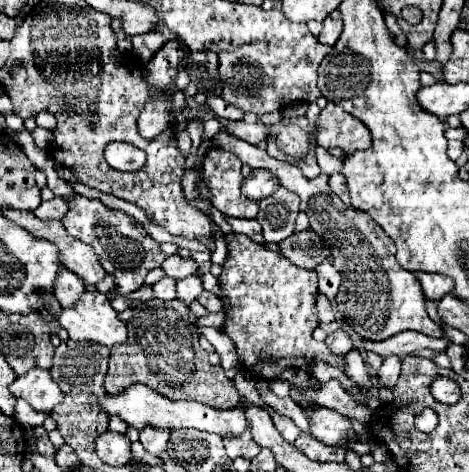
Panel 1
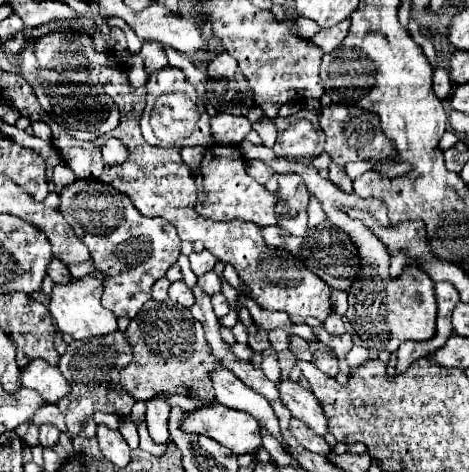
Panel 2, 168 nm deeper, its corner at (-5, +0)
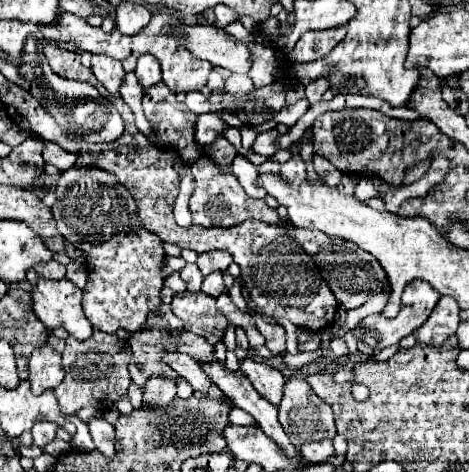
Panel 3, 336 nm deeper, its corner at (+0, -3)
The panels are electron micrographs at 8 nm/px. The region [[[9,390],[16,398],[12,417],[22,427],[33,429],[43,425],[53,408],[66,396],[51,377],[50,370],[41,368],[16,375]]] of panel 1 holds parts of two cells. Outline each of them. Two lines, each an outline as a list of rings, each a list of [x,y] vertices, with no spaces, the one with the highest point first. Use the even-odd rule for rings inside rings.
[[[31,368],[25,374],[16,375],[9,390],[16,399],[25,400],[35,410],[45,413],[51,413],[66,396],[51,377],[50,370],[41,368]]]
[[[16,399],[12,417],[14,417],[16,422],[22,425],[22,427],[29,426],[34,429],[43,425],[44,420],[49,415],[50,413],[35,410],[25,400]]]

